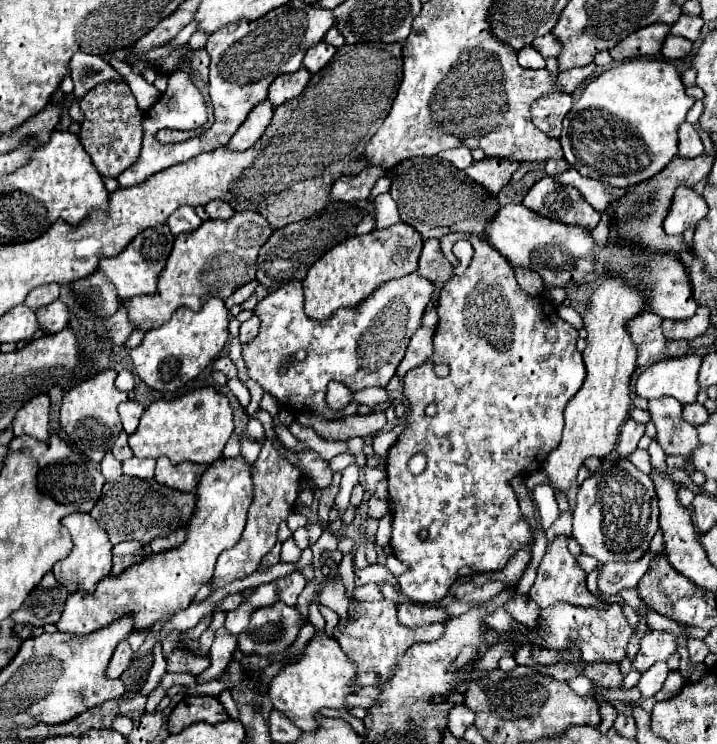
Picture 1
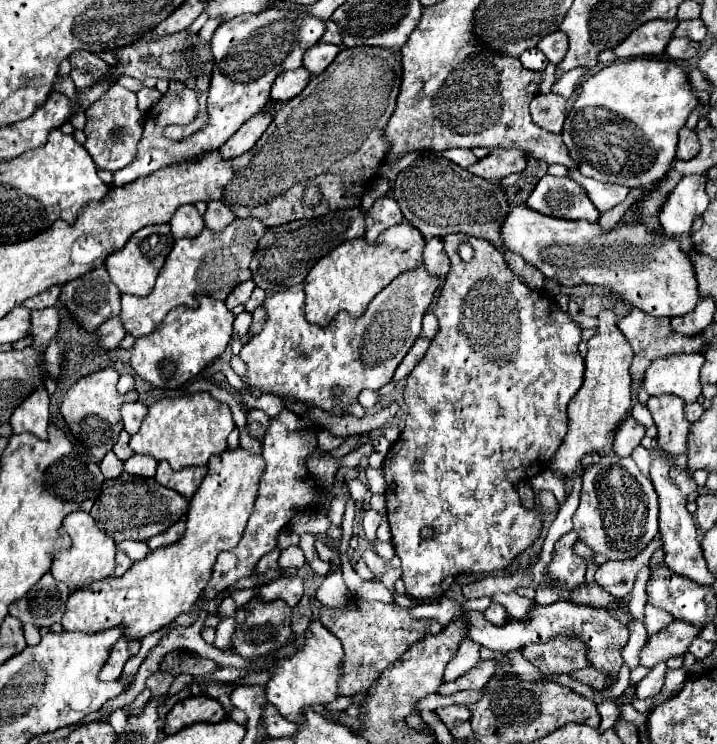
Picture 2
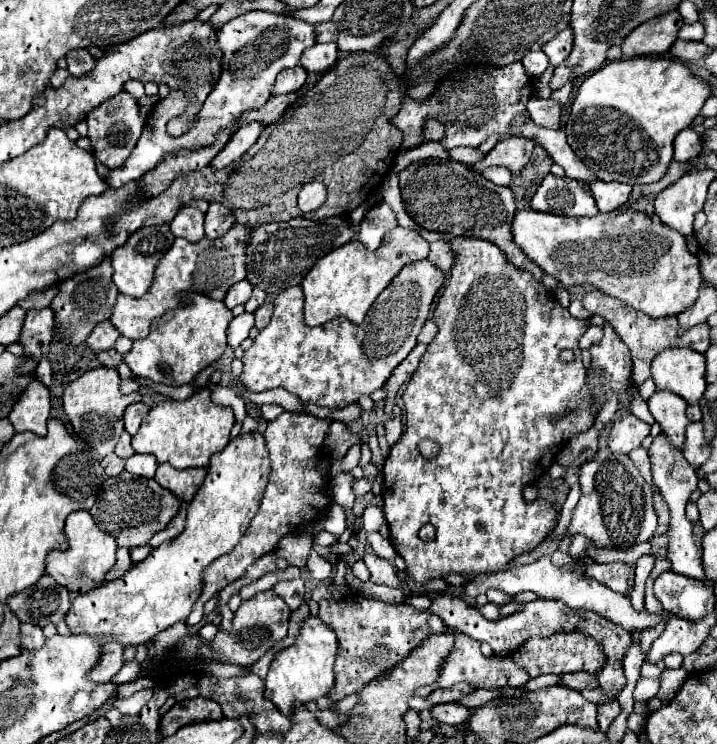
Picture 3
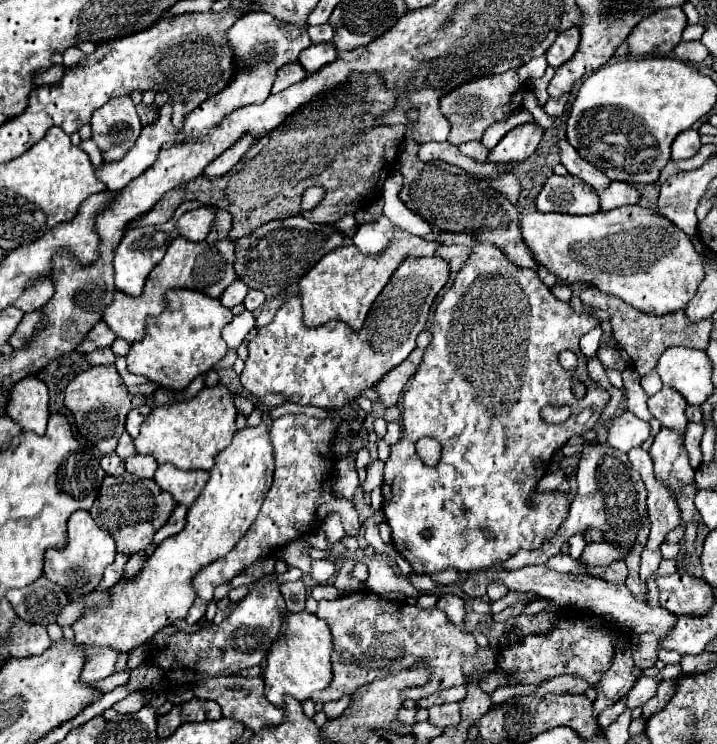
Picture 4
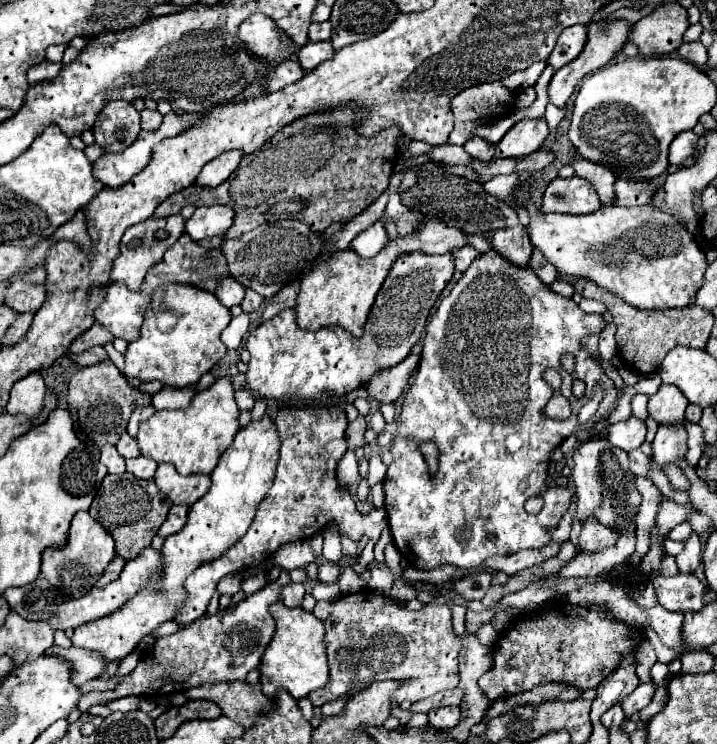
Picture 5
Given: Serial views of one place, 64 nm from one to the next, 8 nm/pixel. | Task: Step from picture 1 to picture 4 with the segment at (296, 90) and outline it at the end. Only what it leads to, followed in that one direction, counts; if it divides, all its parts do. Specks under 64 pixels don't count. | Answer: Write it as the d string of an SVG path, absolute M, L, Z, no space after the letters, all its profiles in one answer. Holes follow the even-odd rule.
M296 62L296 64L286 64L284 68L280 68L280 76L276 76L276 84L272 86L272 92L282 92L286 88L290 88L292 84L298 84L306 78L306 70Z

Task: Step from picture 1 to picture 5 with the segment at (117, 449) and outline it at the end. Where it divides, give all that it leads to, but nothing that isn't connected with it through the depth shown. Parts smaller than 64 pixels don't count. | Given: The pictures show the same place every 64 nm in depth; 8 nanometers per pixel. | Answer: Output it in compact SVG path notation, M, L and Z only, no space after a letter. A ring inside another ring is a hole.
M124 432L124 434L120 436L116 448L118 448L118 452L120 452L124 458L136 458L136 456L140 454L140 450L138 450L138 442L136 442L128 432Z

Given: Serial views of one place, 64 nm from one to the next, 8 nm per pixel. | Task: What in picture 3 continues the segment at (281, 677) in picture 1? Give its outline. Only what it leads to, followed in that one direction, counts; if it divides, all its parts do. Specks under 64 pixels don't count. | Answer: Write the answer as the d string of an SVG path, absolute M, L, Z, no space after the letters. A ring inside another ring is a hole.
M310 616L300 630L298 640L276 654L276 658L270 664L268 676L266 676L266 688L264 698L274 702L276 708L286 716L292 718L296 702L306 704L316 698L328 696L334 688L334 662L338 654L338 638L336 634L320 620Z

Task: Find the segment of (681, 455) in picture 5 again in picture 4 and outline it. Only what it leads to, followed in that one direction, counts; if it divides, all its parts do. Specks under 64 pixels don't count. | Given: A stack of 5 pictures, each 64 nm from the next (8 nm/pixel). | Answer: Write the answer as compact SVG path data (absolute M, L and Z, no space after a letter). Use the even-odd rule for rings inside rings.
M662 428L650 448L656 480L660 480L674 494L682 492L684 486L694 484L694 470L688 464L688 452L682 442L682 436Z

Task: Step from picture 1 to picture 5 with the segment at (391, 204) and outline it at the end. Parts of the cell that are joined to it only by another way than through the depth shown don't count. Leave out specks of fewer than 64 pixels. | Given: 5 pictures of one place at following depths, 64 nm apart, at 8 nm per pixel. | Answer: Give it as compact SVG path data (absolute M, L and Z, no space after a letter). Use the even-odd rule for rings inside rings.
M376 222L370 228L366 228L364 232L360 232L354 240L352 240L352 248L362 256L362 258L372 258L376 256L386 244L390 242L388 238L388 230L384 228L384 222Z

